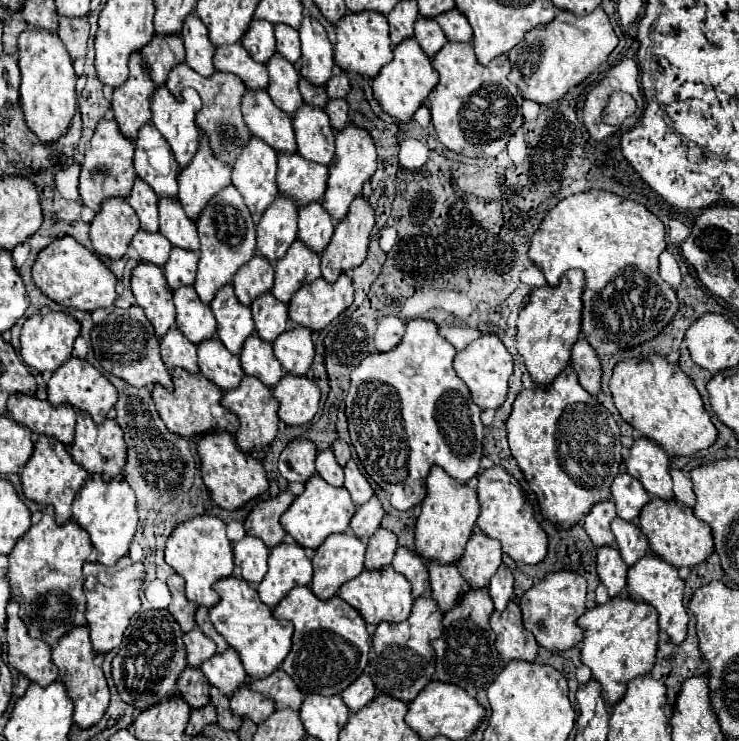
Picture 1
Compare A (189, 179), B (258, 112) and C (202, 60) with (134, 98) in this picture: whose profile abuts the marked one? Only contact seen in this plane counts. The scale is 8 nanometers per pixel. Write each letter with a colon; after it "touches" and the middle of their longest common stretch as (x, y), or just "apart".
A: apart
B: apart
C: apart

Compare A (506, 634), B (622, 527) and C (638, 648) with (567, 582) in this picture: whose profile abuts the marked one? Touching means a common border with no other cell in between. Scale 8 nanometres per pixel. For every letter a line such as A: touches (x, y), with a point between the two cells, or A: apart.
A: touches (526, 627)
B: apart
C: touches (581, 627)

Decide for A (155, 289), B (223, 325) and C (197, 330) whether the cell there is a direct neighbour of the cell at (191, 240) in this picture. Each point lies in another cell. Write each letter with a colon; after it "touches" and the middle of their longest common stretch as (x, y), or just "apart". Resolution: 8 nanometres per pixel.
A: apart
B: apart
C: apart

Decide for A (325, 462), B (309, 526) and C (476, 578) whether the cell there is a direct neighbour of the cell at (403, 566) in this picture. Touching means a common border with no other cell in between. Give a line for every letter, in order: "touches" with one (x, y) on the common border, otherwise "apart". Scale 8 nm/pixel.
A: apart
B: apart
C: apart

